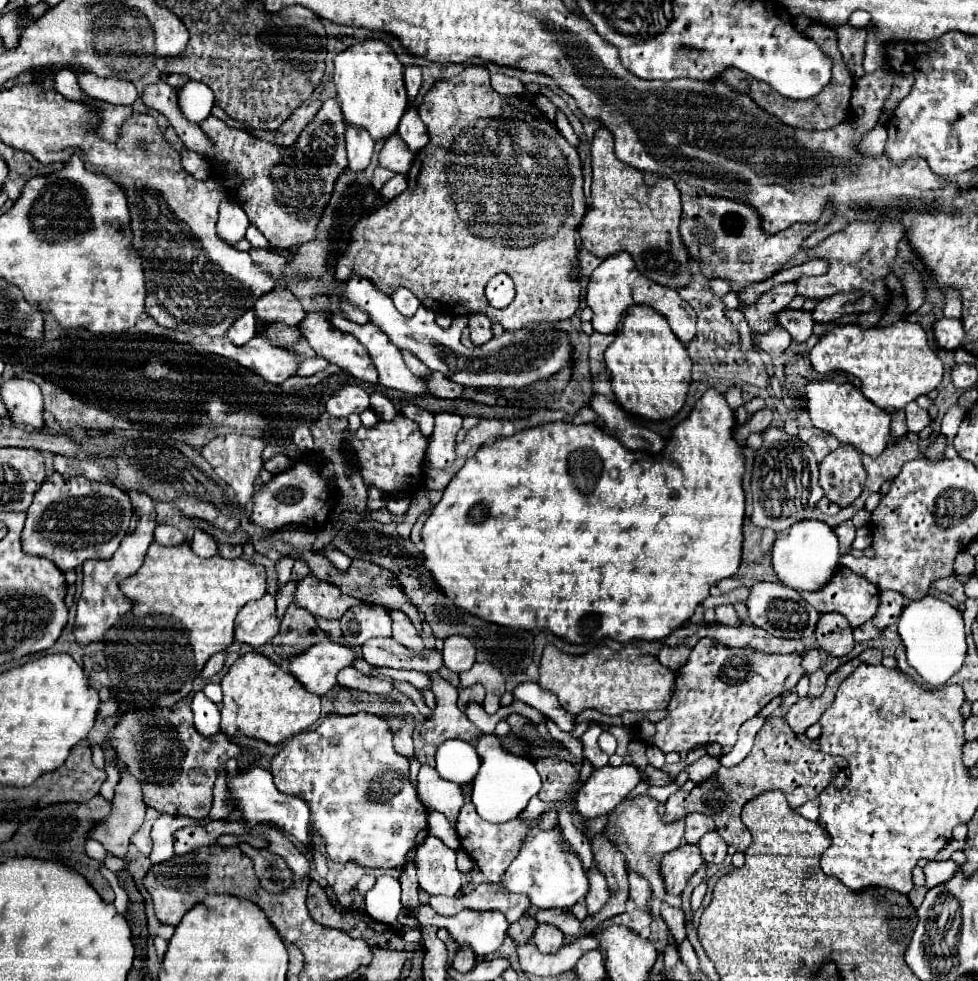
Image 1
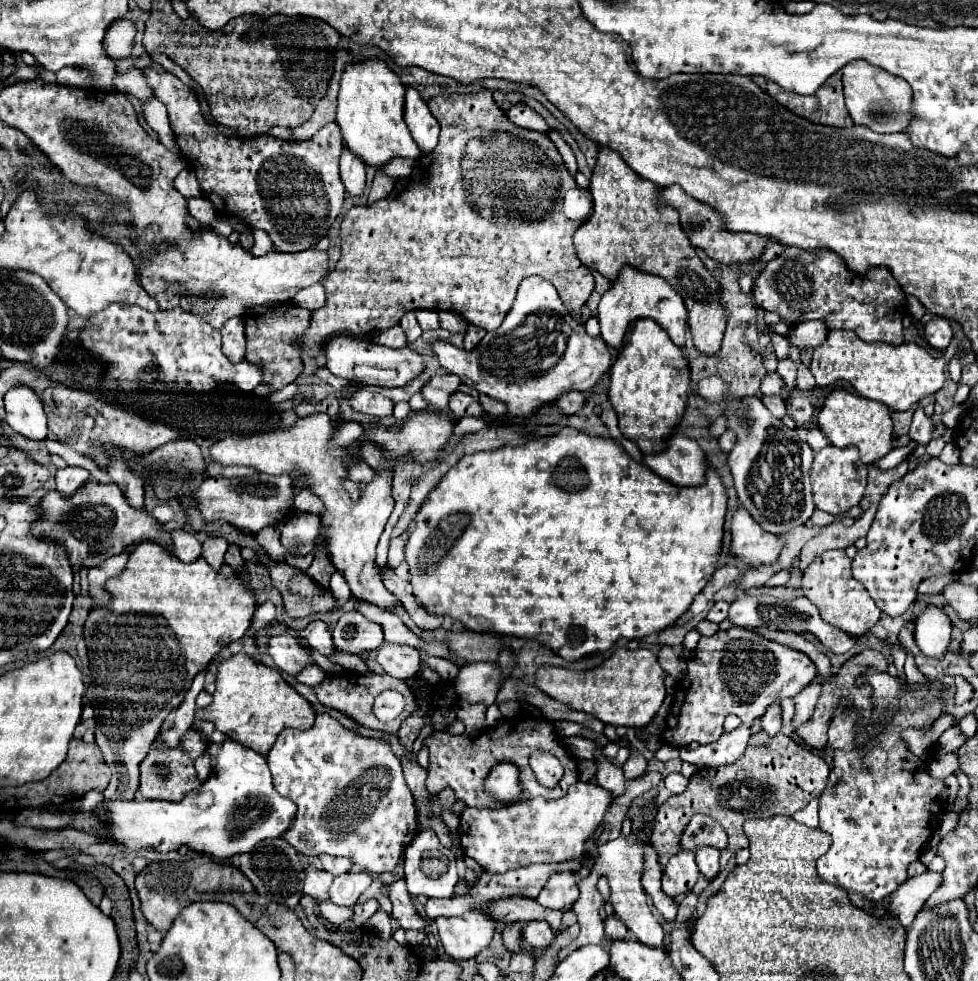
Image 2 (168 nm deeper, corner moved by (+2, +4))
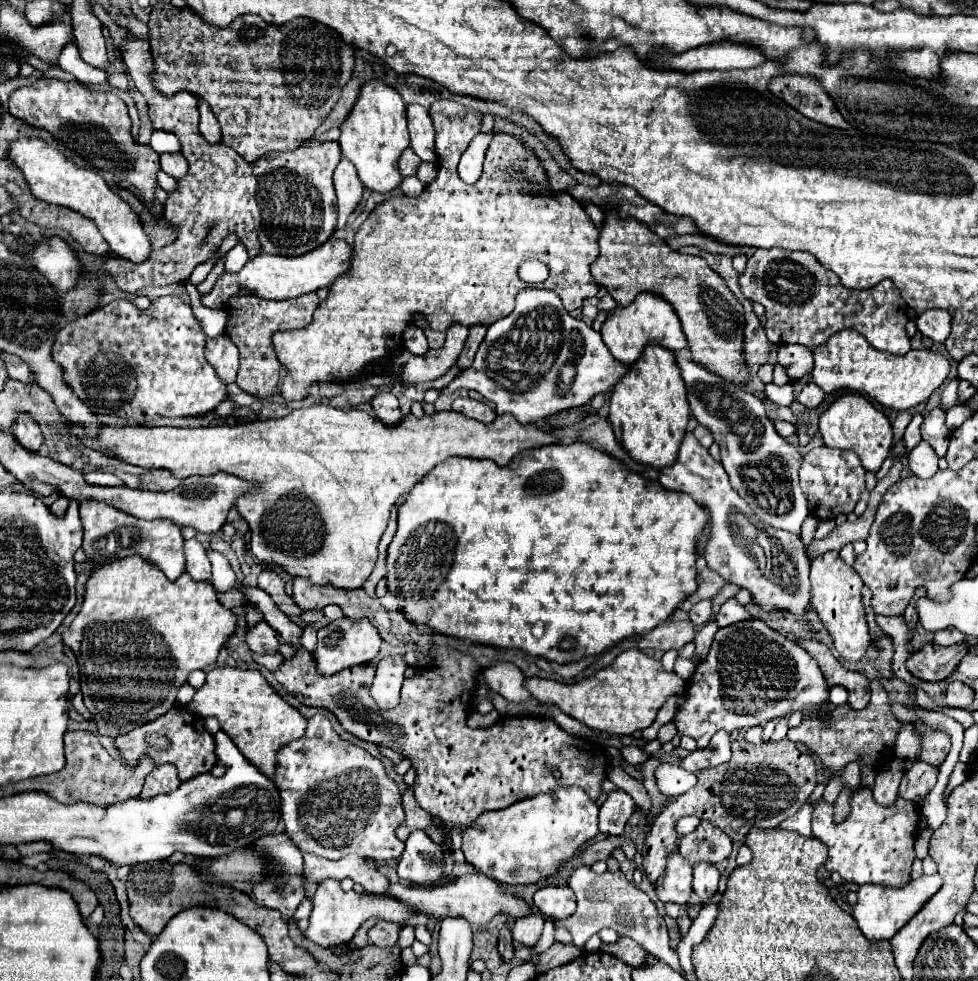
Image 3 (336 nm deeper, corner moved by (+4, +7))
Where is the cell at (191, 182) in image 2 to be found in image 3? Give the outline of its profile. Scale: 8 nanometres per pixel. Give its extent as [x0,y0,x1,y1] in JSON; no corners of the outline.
[161,153,187,179]

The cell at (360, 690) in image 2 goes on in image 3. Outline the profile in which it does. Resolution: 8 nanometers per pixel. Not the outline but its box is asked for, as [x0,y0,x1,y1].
[275,647,607,831]

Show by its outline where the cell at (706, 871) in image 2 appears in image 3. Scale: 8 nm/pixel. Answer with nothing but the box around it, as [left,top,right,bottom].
[693,861,719,901]

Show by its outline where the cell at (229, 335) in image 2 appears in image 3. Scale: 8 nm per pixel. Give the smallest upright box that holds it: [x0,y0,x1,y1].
[207,335,239,383]

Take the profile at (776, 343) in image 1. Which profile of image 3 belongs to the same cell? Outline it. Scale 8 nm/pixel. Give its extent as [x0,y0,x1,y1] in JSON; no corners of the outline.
[765,381,793,405]

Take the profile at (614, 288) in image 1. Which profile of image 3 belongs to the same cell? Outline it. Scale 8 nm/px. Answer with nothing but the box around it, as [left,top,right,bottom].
[601,291,687,365]

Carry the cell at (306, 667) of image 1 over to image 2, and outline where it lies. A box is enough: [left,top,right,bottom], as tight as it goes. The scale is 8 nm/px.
[267,634,311,676]

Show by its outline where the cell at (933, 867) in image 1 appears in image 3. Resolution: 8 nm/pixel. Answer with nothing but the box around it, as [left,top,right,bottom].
[853,875,943,941]

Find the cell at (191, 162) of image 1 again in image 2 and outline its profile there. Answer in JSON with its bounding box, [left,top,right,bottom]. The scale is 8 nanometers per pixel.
[143,98,179,152]

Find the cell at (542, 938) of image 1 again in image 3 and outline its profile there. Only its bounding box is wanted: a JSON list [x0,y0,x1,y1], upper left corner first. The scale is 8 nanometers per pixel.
[513,915,543,947]

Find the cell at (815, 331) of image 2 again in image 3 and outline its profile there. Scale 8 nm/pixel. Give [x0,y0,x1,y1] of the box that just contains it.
[777,345,813,381]

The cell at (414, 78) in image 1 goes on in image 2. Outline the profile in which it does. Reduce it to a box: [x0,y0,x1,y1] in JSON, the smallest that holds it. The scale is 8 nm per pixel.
[405,88,439,154]

